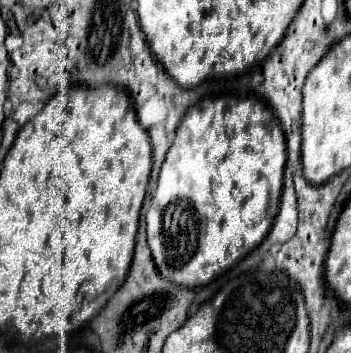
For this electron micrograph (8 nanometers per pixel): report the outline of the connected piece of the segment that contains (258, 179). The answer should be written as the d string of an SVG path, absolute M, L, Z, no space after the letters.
M234 97L200 99L176 131L146 213L148 245L160 275L180 287L204 287L258 247L278 213L284 163L284 133L268 105Z

